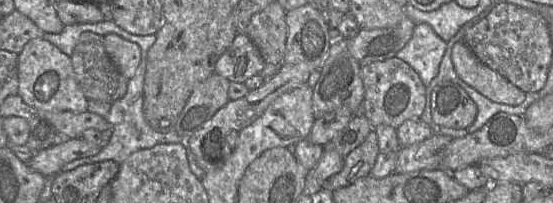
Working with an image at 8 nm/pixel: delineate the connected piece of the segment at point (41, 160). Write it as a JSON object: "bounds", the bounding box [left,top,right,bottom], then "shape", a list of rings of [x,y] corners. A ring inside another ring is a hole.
{"bounds":[28,137,103,177],"shape":[[[74,137],[35,152],[28,165],[45,177],[55,176],[67,163],[75,159],[94,156],[102,148],[103,145],[90,143],[82,137]]]}

